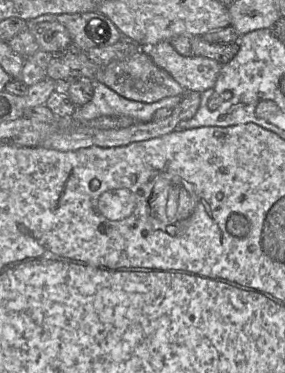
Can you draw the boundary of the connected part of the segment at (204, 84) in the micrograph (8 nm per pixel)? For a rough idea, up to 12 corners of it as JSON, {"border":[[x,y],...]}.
{"border":[[170,42],[142,48],[183,89],[212,88],[222,65]]}

